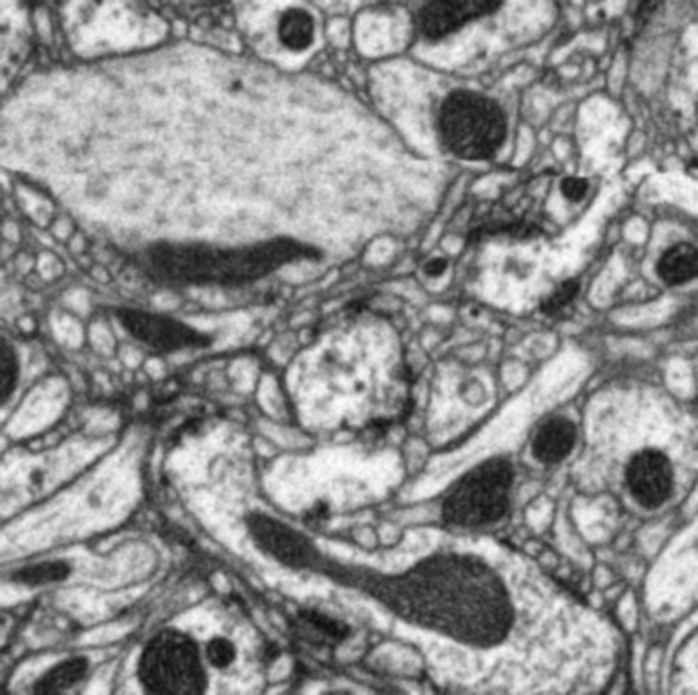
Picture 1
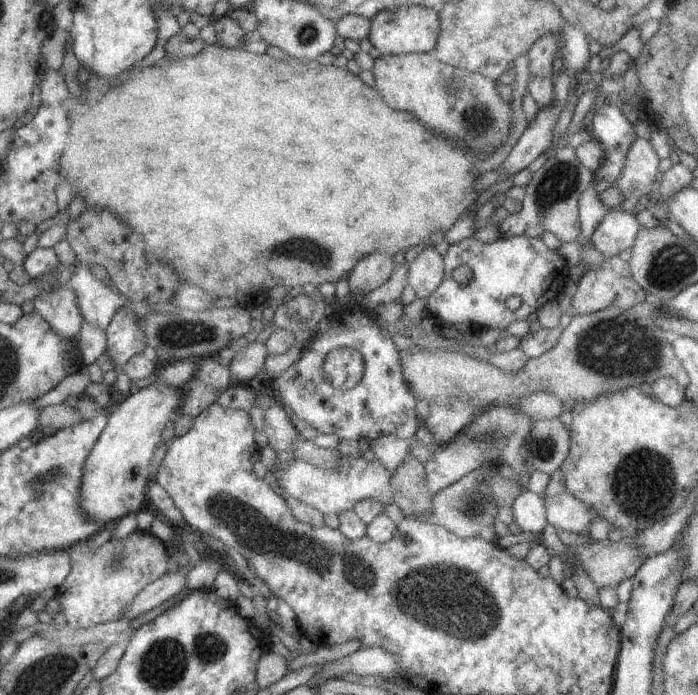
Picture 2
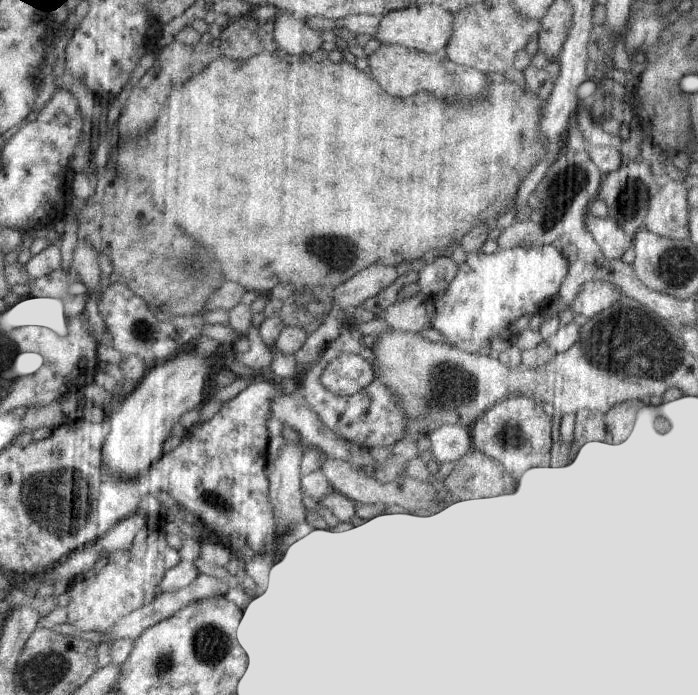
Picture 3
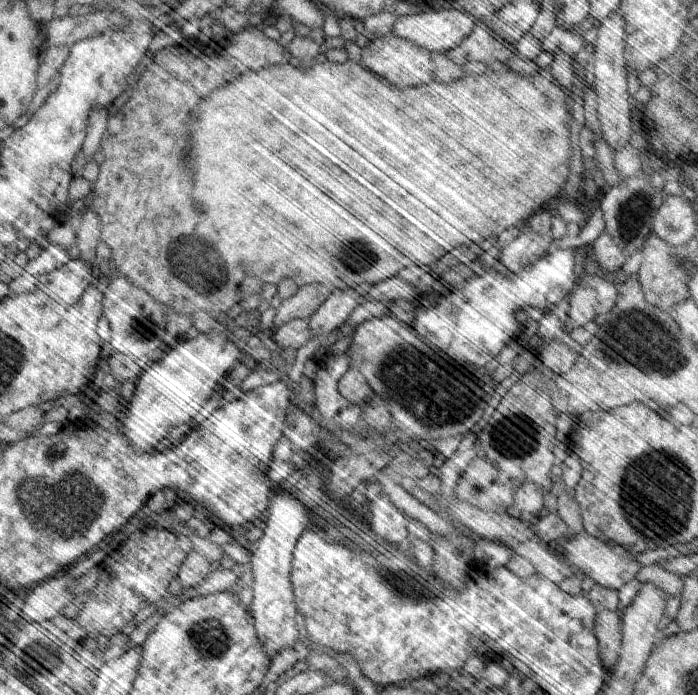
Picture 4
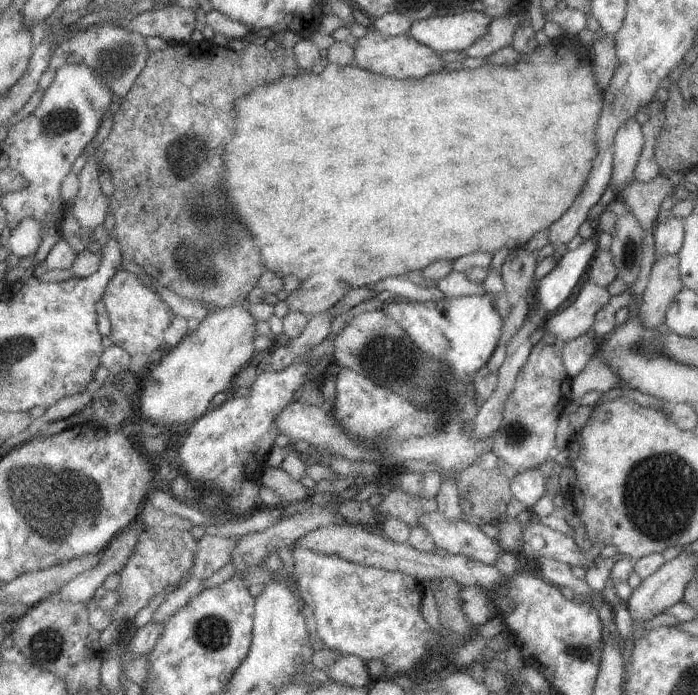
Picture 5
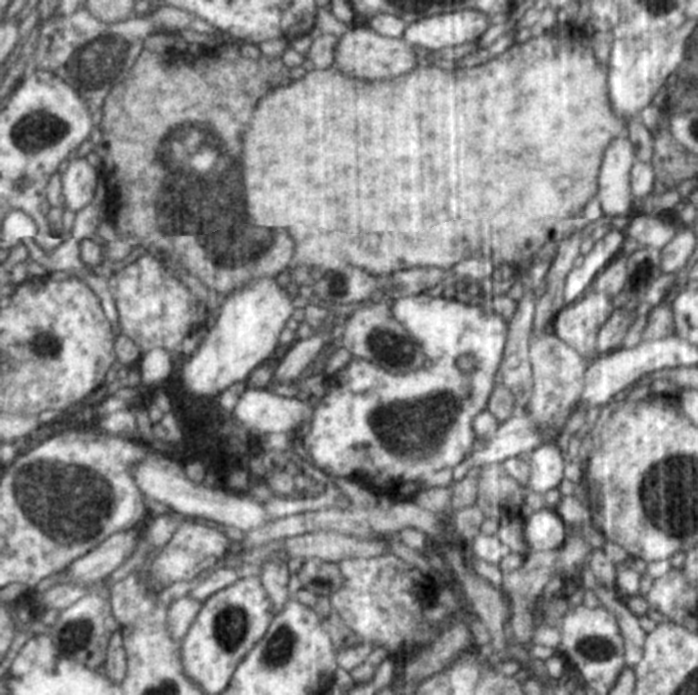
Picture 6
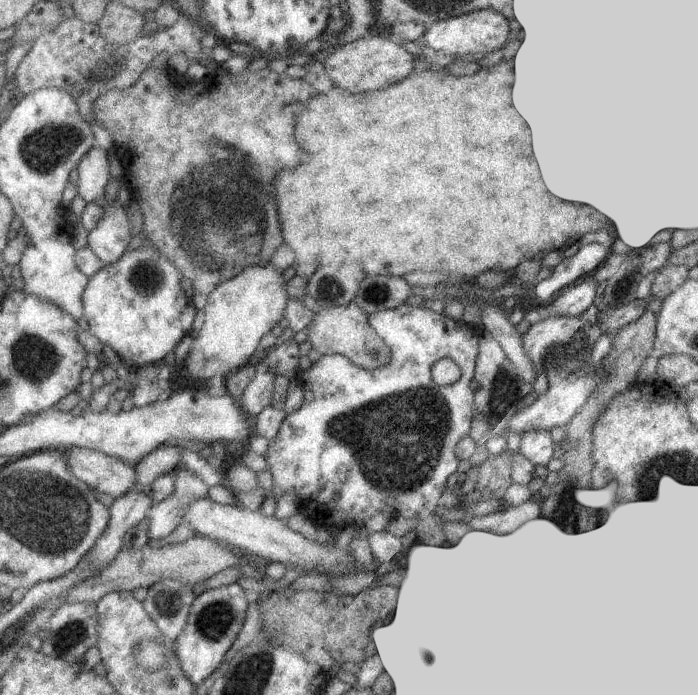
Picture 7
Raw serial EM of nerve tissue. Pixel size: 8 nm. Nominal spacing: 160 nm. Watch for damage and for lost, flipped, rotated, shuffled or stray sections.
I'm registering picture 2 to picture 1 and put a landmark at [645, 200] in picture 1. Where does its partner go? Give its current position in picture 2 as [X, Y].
[632, 200]

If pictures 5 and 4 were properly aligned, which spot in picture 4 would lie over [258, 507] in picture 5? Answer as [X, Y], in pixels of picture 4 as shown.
[258, 507]

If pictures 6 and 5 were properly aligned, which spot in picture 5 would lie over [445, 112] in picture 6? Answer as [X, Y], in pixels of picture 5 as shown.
[461, 111]

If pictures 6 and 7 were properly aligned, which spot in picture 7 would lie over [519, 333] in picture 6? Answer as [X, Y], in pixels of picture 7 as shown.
[497, 342]

